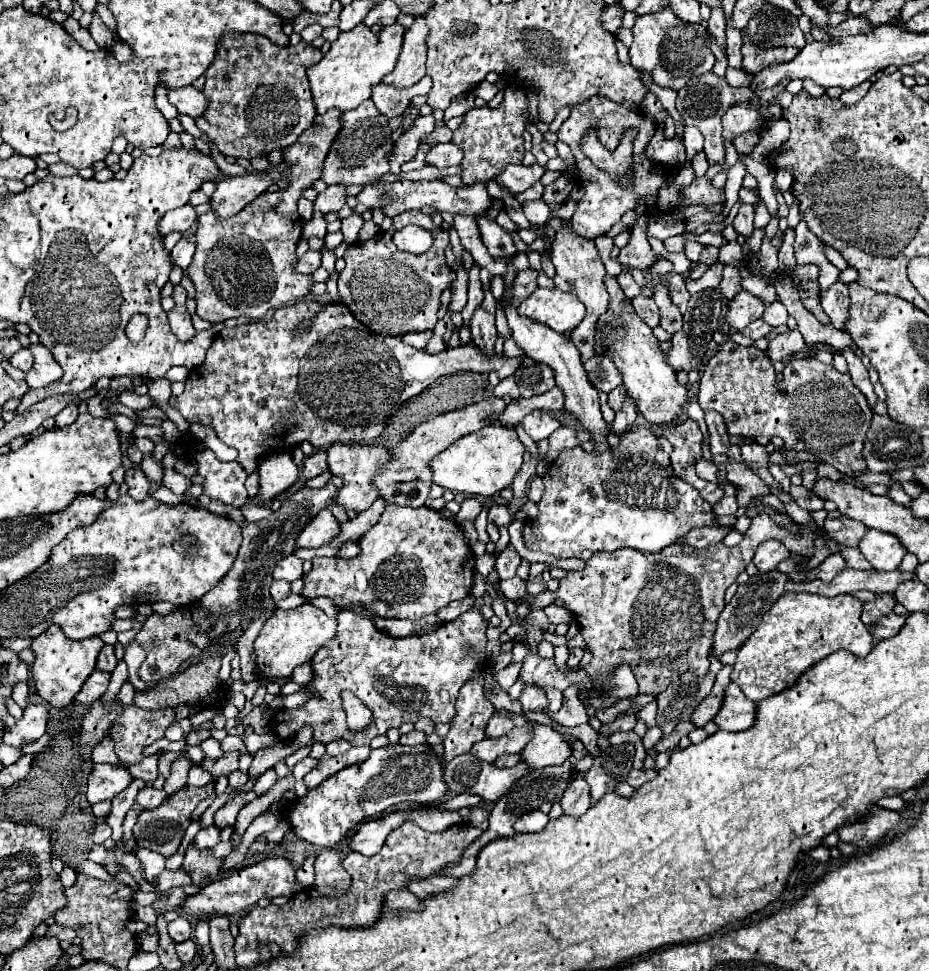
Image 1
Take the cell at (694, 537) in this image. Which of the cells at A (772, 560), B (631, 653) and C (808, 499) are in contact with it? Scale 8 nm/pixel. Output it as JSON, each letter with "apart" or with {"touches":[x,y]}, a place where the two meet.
{"A":"apart","B":{"touches":[697,547]},"C":"apart"}

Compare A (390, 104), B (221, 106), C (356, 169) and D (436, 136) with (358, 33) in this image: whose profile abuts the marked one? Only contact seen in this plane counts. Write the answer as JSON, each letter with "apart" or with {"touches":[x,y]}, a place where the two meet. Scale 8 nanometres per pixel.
{"A":{"touches":[373,86]},"B":{"touches":[309,83]},"C":{"touches":[355,107]},"D":"apart"}

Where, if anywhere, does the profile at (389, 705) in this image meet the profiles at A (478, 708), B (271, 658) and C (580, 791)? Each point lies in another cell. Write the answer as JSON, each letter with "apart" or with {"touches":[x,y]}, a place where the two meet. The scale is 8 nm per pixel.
{"A":{"touches":[460,688]},"B":{"touches":[327,641]},"C":"apart"}

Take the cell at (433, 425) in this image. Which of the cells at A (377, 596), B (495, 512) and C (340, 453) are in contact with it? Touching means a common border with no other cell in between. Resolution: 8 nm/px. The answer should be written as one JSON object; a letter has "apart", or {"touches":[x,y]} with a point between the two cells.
{"A":{"touches":[406,506]},"B":"apart","C":{"touches":[377,471]}}

